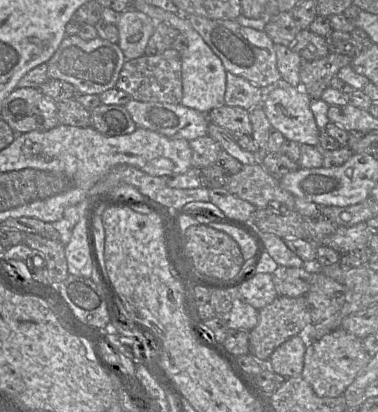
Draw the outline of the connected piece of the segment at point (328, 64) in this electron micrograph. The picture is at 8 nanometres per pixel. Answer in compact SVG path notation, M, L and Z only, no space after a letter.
M338 53L313 60L302 60L300 66L300 86L311 99L321 99L322 93L330 86L338 71L351 65L352 58Z

